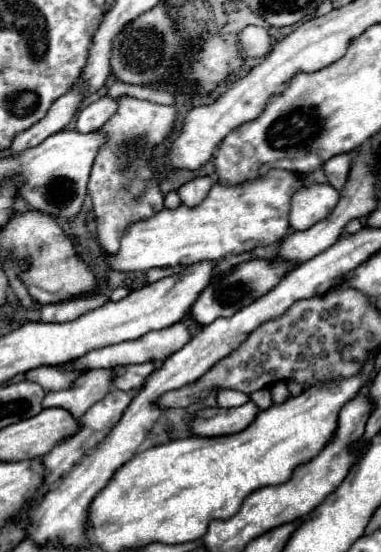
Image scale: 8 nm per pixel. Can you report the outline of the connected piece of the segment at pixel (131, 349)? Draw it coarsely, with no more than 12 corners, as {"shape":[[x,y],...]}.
{"shape":[[193,319],[93,349],[59,369],[119,369],[165,361],[191,339]]}

